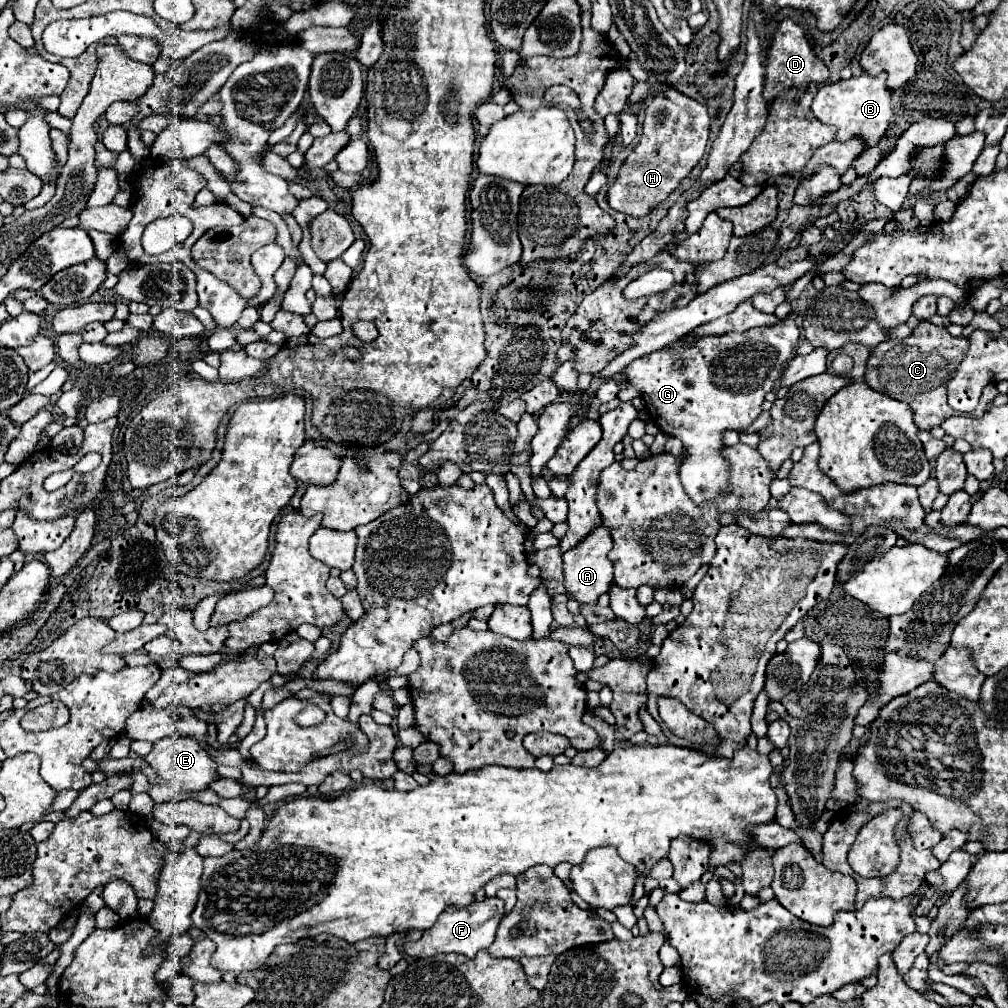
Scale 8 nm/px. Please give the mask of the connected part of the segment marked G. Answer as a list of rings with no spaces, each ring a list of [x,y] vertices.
[[[793,318],[779,326],[751,328],[723,336],[703,336],[697,340],[679,338],[669,348],[661,348],[625,366],[625,378],[641,392],[649,418],[667,436],[683,442],[685,456],[679,466],[679,480],[695,504],[717,502],[729,492],[731,466],[723,456],[723,436],[727,430],[741,432],[761,414],[765,394],[781,380],[787,360],[791,360],[799,340]]]

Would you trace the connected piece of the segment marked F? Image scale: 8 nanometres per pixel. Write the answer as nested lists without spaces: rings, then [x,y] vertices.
[[[485,898],[483,902],[471,902],[463,908],[455,908],[449,906],[443,916],[439,916],[439,920],[423,932],[423,936],[417,942],[407,942],[405,944],[405,952],[409,956],[421,958],[421,956],[435,956],[441,952],[457,952],[457,954],[465,954],[467,958],[473,958],[479,950],[489,948],[489,944],[495,940],[499,922],[505,916],[505,902],[501,898]]]

